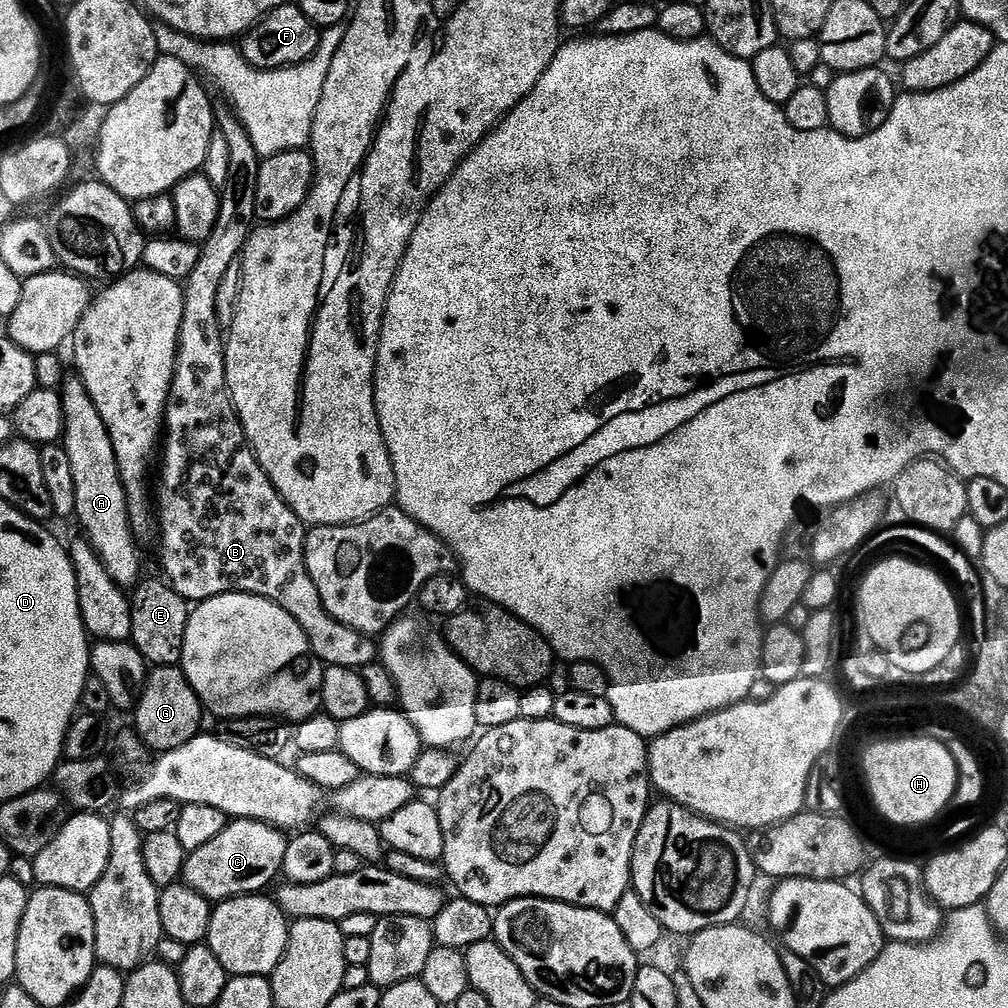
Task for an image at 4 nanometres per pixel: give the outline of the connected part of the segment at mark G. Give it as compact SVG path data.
M156 666L148 673L144 693L134 709L134 731L153 753L169 752L190 742L201 731L200 719L206 716L198 694L176 666Z

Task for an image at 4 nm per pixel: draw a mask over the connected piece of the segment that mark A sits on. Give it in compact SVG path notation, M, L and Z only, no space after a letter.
M79 378L65 379L62 385L62 395L64 401L64 433L62 446L70 454L70 466L74 469L74 486L76 498L75 519L80 520L84 527L83 535L91 544L102 566L106 566L106 574L114 578L114 582L119 588L125 590L135 589L142 579L140 573L140 548L138 538L132 532L132 523L128 513L128 495L124 489L124 483L118 470L118 462L114 454L114 446L110 442L110 434L86 390L86 386Z

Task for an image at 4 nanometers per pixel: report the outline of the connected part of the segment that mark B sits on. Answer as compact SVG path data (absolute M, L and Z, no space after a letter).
M231 111L219 113L218 131L230 146L230 175L226 178L226 186L219 189L218 222L214 224L214 231L208 235L208 239L203 241L198 266L194 266L183 285L180 345L176 355L174 382L164 411L162 455L158 460L160 481L157 484L155 481L154 484L154 516L158 521L158 536L160 532L160 564L164 567L162 576L181 598L189 602L209 600L212 596L221 596L227 592L245 592L266 598L286 610L286 614L290 614L294 622L302 626L302 630L308 635L312 653L321 664L333 668L363 670L377 659L377 641L338 622L326 610L318 586L314 586L304 561L306 525L280 497L278 490L264 473L263 466L256 461L256 454L248 443L244 427L236 415L236 407L232 404L232 395L228 392L224 365L226 336L218 318L218 288L226 278L230 264L241 259L248 237L252 235L257 223L254 194L258 186L262 157L254 150L254 144L250 142L250 136L246 134L240 119L232 115Z

